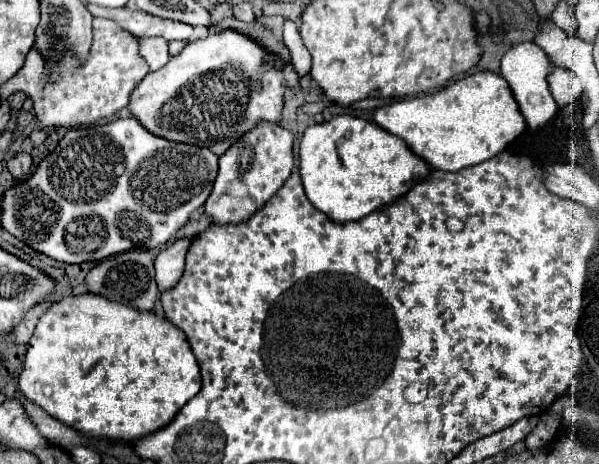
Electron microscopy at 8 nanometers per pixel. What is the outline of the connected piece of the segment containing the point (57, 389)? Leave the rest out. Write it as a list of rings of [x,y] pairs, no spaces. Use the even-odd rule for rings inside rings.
[[[82,294],[52,304],[38,320],[28,342],[18,388],[52,418],[86,436],[132,442],[170,424],[180,408],[200,392],[202,378],[186,336],[168,320],[156,314],[140,314],[96,294]]]

